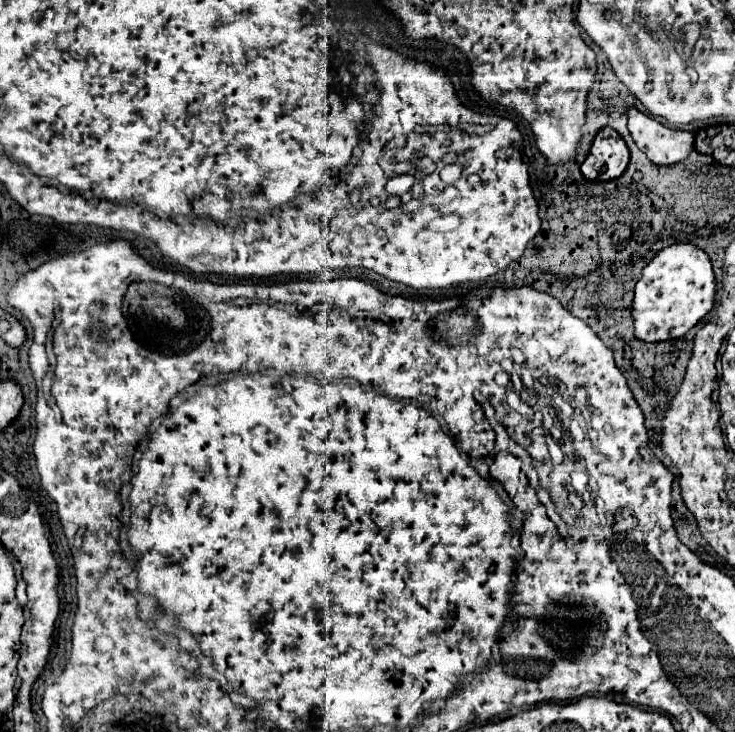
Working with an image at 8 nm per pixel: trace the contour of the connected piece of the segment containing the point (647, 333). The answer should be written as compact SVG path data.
M681 242L671 244L655 254L655 258L643 268L641 280L635 284L633 318L635 336L645 342L663 342L683 338L711 308L715 302L717 282L711 266L711 258L705 250Z

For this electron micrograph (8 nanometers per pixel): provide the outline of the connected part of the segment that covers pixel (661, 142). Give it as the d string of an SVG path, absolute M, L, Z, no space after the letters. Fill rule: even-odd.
M629 108L627 118L629 132L637 148L645 152L647 158L655 164L677 164L685 160L693 148L695 136L689 130L667 128L637 108Z

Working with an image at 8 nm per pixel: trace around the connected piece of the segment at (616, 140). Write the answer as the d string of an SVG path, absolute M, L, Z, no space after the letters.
M613 128L597 132L591 150L581 164L581 172L587 180L613 180L619 178L629 162L629 150Z

